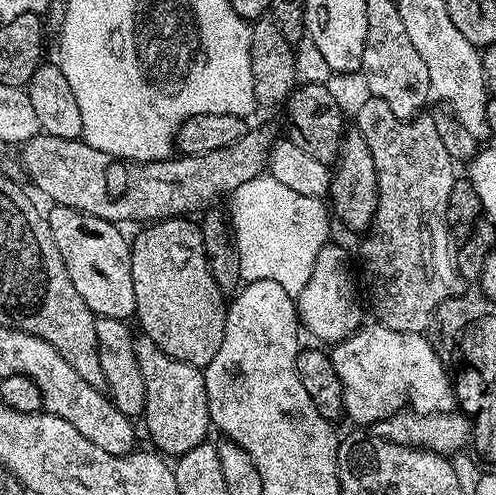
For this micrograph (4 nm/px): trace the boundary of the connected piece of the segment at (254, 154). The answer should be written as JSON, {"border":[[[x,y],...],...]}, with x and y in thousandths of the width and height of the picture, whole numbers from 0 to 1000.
{"border":[[[502,261],[488,277],[480,277],[480,285],[472,285],[472,293],[456,293],[456,301],[431,301],[431,309],[363,313],[345,321],[315,321],[306,329],[268,329],[256,321],[230,321],[224,313],[206,309],[206,301],[190,301],[171,289],[167,279],[135,281],[83,269],[44,291],[42,305],[48,307],[40,321],[48,327],[48,345],[65,360],[67,374],[93,400],[107,402],[107,412],[157,422],[165,430],[206,438],[236,455],[290,455],[300,446],[371,438],[387,430],[379,426],[409,428],[421,414],[433,412],[427,408],[442,394],[466,396],[488,374],[526,360],[534,352],[550,287],[552,273],[544,267]]]}

